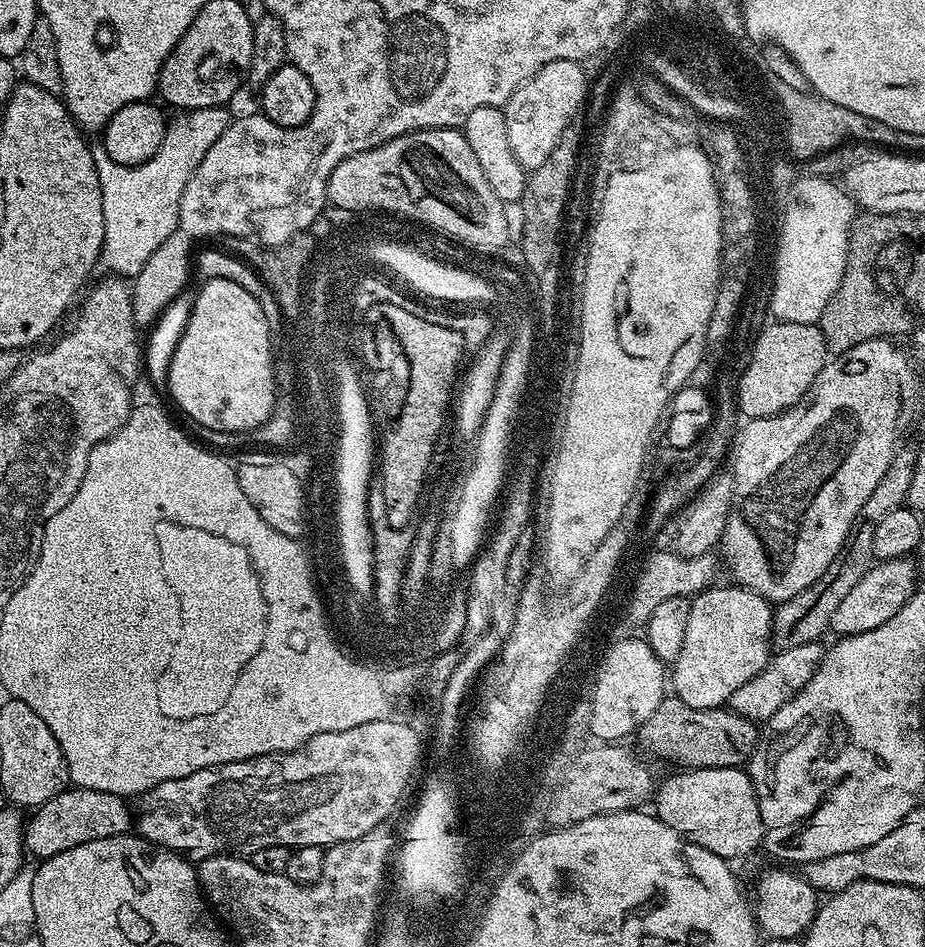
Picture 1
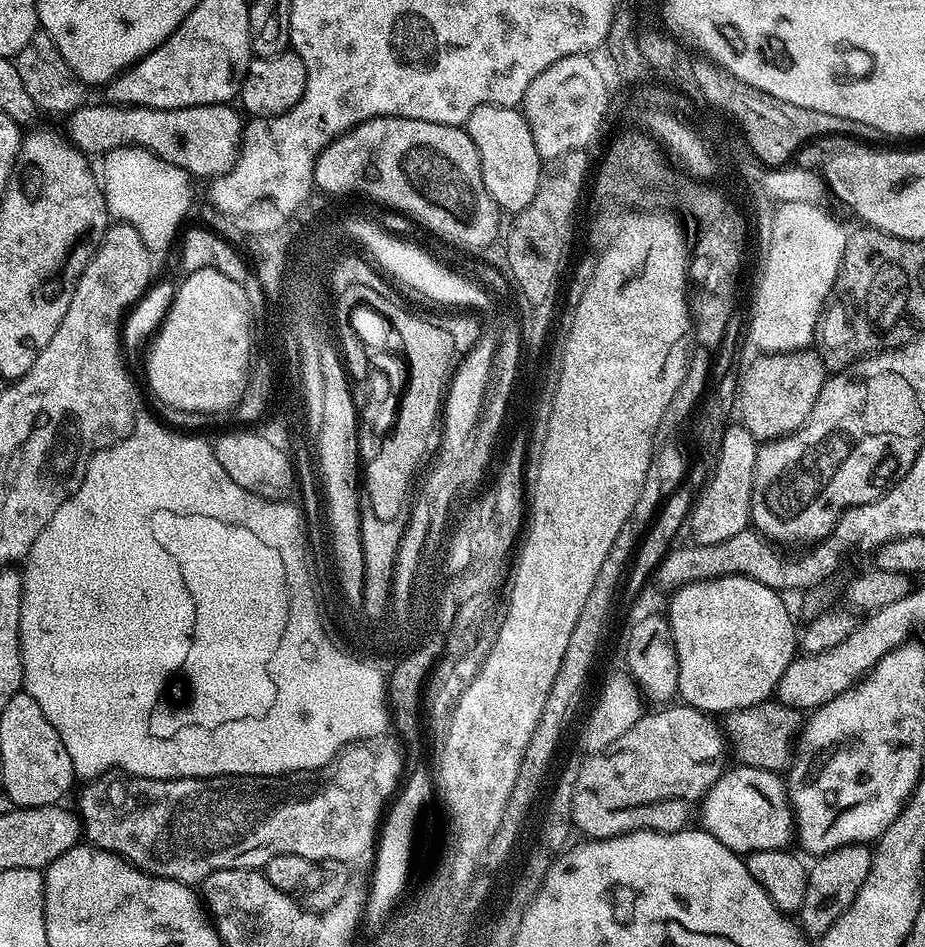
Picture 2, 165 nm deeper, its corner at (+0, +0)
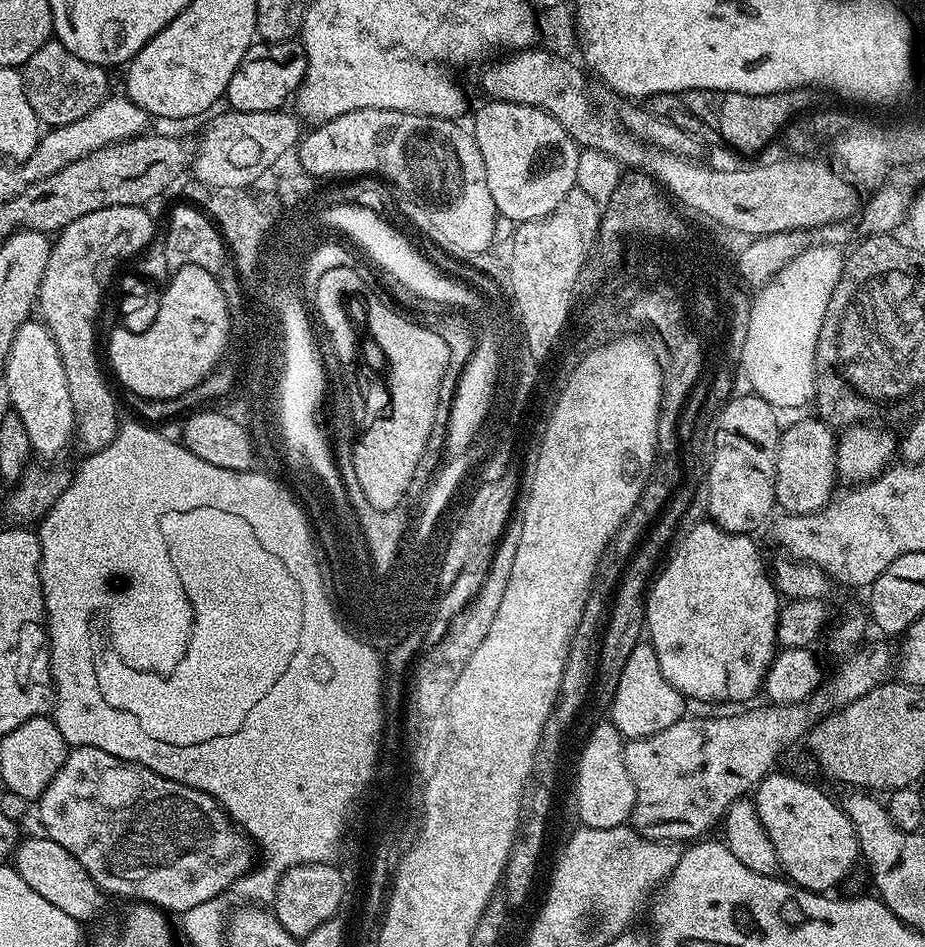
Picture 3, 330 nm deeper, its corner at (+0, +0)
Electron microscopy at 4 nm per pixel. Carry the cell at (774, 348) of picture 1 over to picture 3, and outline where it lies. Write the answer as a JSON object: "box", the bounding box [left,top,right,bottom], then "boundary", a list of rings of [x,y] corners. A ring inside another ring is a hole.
{"box":[776,418,837,516],"boundary":[[[819,418],[800,420],[783,429],[776,451],[776,503],[793,516],[814,514],[826,507],[837,491],[837,437],[833,429]],[[833,432],[833,436],[832,436]],[[833,491],[833,492],[832,492]]]}

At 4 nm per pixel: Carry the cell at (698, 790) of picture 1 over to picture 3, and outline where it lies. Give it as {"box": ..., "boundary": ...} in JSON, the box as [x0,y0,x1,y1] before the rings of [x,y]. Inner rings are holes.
{"box":[754,771,861,893],"boundary":[[[780,771],[765,776],[754,789],[758,818],[762,818],[766,834],[770,834],[774,850],[778,850],[783,875],[799,888],[831,893],[831,888],[838,887],[851,874],[856,860],[861,859],[854,826],[839,803],[822,789]]]}

